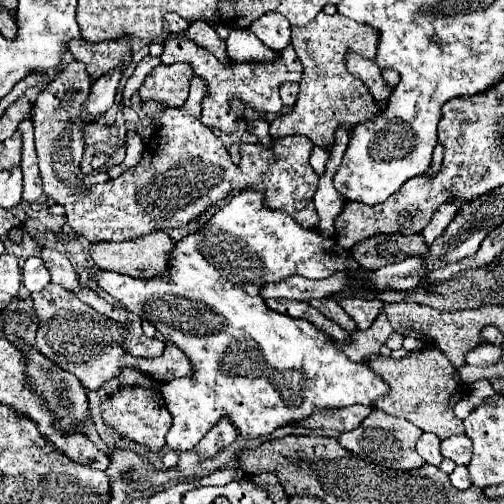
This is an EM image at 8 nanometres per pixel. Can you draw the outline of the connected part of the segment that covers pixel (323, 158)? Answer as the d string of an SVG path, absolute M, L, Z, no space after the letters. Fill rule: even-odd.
M315 146L315 148L313 148L311 166L313 166L313 170L315 170L319 176L325 172L325 162L327 162L327 158L329 158L329 150L325 150L325 148L321 148L321 146Z

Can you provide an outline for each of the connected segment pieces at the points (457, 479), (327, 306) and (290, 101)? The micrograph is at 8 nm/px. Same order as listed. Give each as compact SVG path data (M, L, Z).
M457 466L457 468L449 474L449 478L451 478L451 484L453 484L455 488L459 488L459 490L465 490L465 488L471 486L467 466Z
M309 300L311 306L315 306L321 314L325 314L327 318L331 318L333 322L337 322L343 330L347 332L357 332L357 324L351 320L351 316L347 316L347 312L335 302L335 300Z
M285 82L281 84L279 88L279 94L281 94L281 100L285 106L293 106L295 100L297 100L297 92L299 92L299 86L295 82Z

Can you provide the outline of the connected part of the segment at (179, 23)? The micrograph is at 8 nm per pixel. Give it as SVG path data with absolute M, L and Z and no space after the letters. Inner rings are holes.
M167 13L164 19L169 25L170 32L173 34L185 30L189 26L189 22L176 13Z

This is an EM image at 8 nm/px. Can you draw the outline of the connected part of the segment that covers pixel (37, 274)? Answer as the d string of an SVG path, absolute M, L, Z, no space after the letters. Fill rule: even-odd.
M39 256L27 258L23 280L25 280L25 286L27 286L29 292L43 290L51 282L51 276L49 276L49 272L47 272L47 268L45 268L45 264Z

